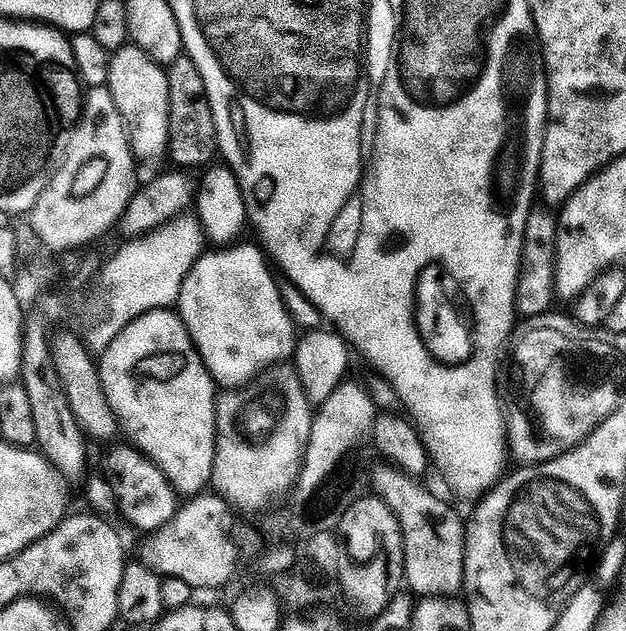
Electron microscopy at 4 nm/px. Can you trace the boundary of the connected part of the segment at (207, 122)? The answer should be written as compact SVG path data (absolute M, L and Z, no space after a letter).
M185 53L168 68L166 76L170 98L169 158L175 159L182 167L205 168L215 162L219 150L216 121L212 117L212 105L208 101L204 77L200 77L200 69L196 69L196 61L192 61Z

